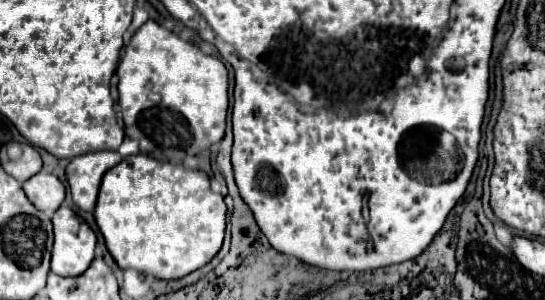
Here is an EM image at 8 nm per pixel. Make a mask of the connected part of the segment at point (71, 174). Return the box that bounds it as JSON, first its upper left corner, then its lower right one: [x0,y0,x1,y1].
[67,151,121,211]

